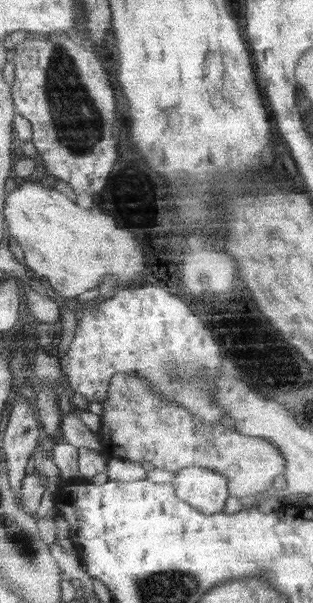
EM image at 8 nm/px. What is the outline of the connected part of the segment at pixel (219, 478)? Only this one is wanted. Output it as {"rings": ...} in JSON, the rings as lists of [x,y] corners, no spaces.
{"rings":[[[197,466],[181,469],[173,481],[177,496],[202,513],[214,515],[224,511],[229,492],[229,478]]]}

